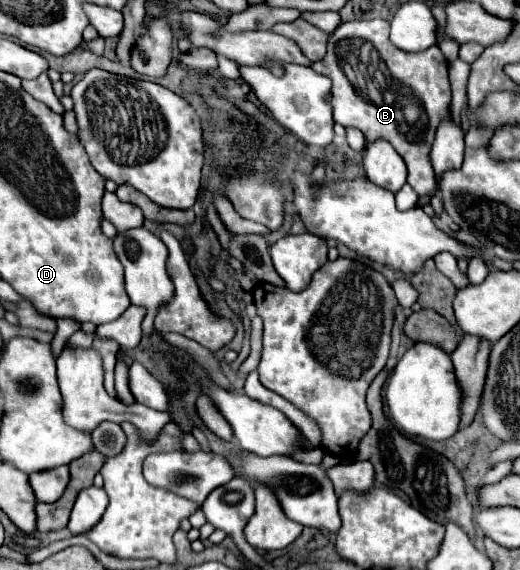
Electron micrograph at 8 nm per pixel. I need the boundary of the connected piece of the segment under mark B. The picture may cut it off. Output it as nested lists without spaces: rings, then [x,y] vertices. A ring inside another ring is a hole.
[[[384,19],[372,21],[350,21],[336,27],[328,39],[328,51],[324,59],[312,63],[310,67],[316,73],[322,73],[332,79],[330,89],[330,105],[334,113],[334,121],[344,127],[358,127],[366,141],[386,139],[394,145],[400,157],[406,161],[408,167],[408,183],[414,191],[424,195],[436,193],[436,175],[430,163],[430,149],[434,143],[434,133],[442,119],[450,115],[450,83],[448,83],[448,61],[442,51],[432,45],[422,53],[406,53],[394,47],[388,39],[390,23]]]

